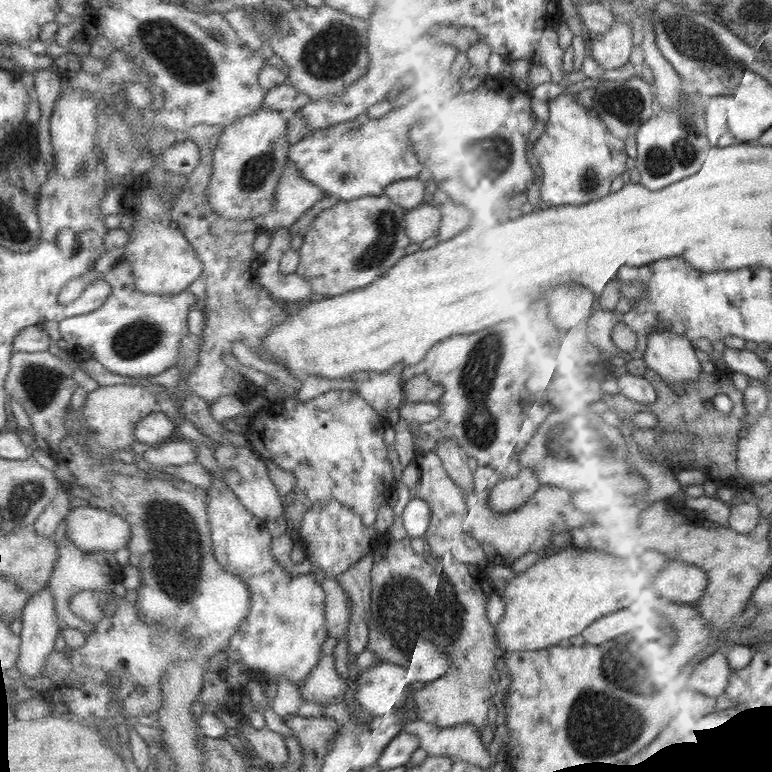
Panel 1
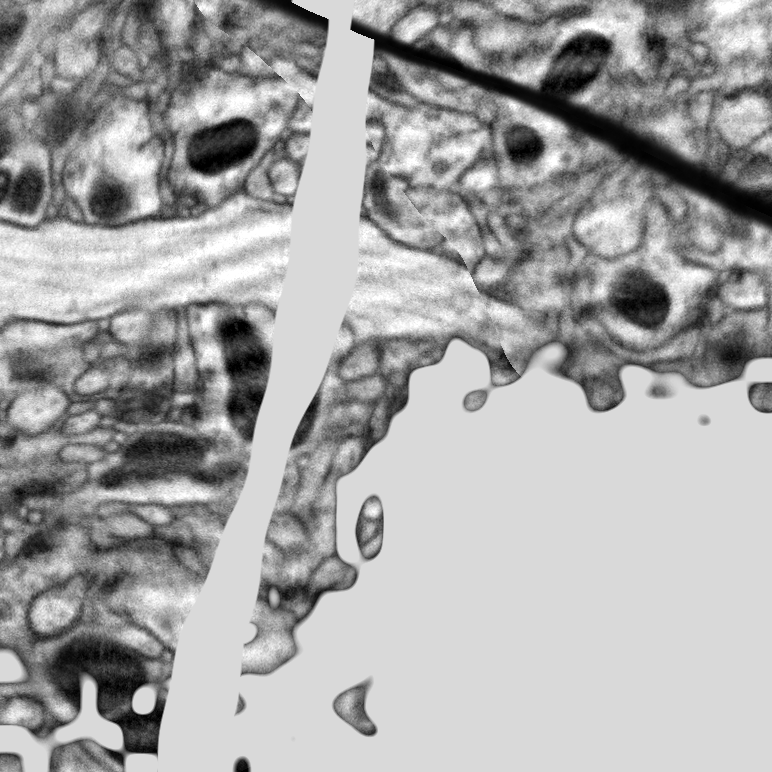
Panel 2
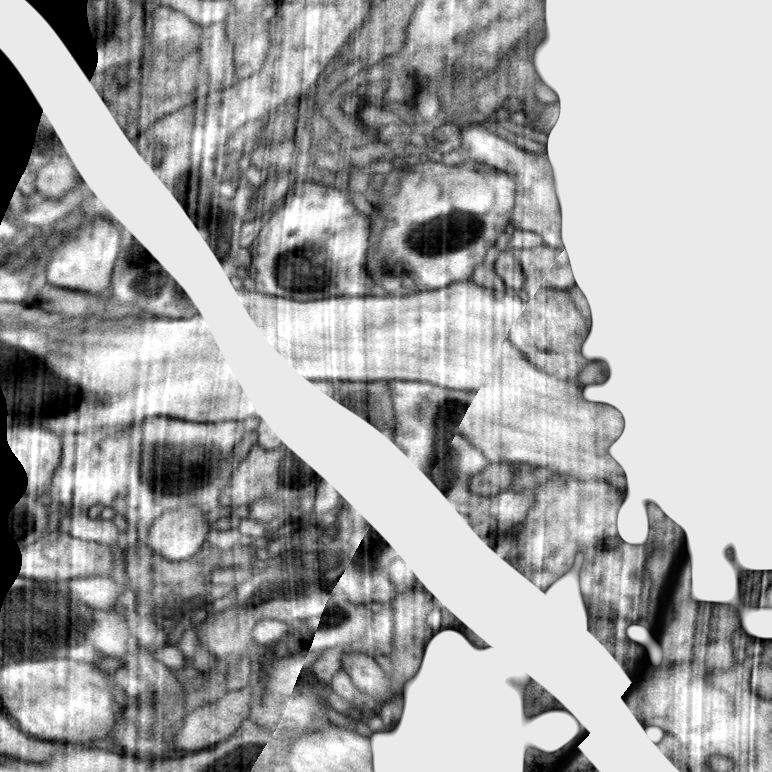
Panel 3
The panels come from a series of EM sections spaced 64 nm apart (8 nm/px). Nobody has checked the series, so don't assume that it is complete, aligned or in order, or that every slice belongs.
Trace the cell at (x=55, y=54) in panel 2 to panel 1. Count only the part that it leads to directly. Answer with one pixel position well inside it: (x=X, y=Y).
(x=613, y=50)

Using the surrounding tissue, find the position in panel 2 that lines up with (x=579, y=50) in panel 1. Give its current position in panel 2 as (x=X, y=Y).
(x=113, y=50)

